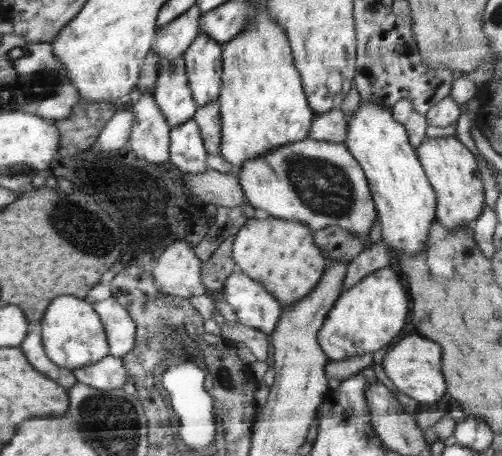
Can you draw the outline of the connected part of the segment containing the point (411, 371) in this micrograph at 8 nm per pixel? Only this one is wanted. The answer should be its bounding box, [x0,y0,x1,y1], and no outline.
[383,333,446,404]

